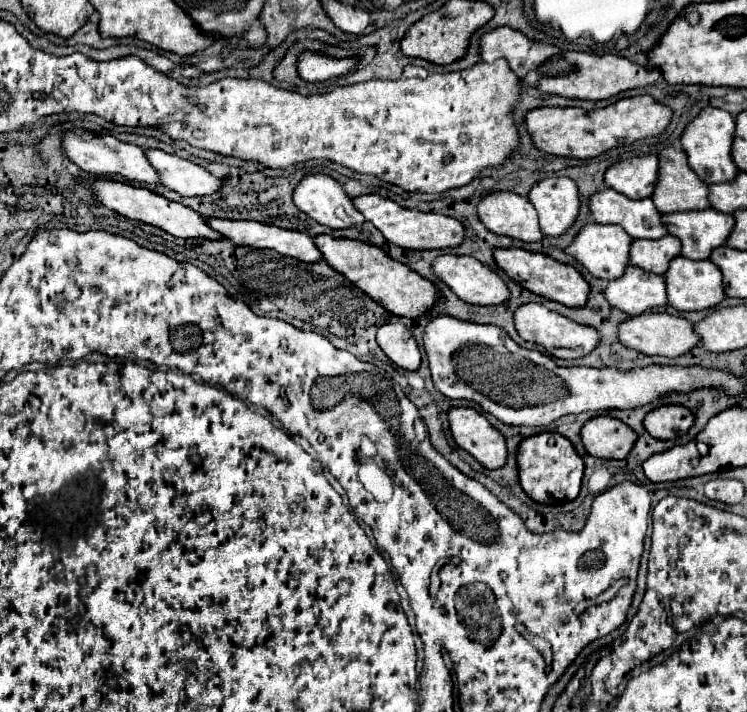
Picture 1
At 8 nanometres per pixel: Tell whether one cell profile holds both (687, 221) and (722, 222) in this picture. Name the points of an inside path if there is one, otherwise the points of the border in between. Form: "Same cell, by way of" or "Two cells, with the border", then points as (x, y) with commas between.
Same cell, by way of (691, 219)

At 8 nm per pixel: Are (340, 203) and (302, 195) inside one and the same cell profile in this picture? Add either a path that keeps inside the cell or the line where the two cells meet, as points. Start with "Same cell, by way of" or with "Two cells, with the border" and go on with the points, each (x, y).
Same cell, by way of (321, 199)

